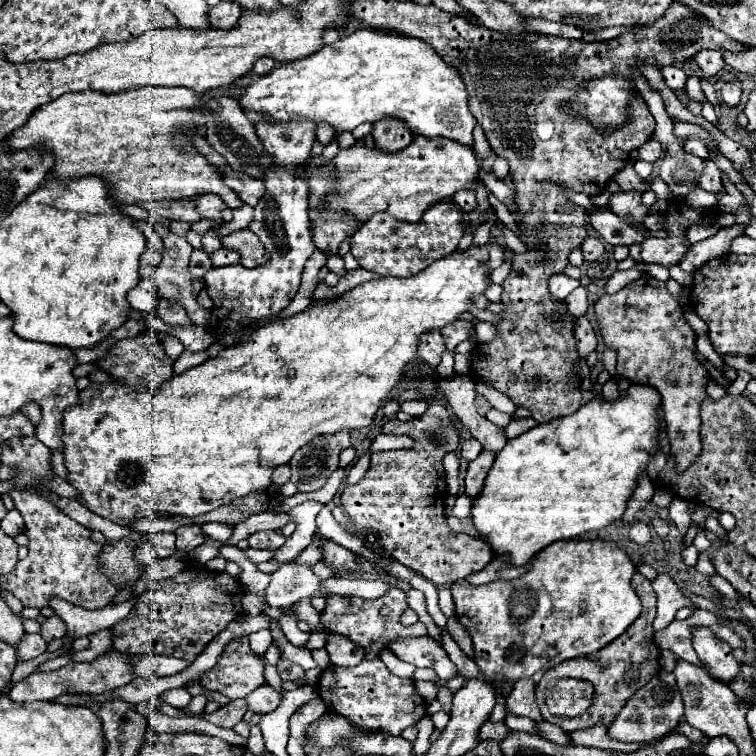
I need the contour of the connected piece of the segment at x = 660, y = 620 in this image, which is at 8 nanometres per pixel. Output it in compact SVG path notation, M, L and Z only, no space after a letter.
M660 574L654 582L654 592L658 596L658 616L654 620L654 630L664 630L670 626L670 622L674 620L674 614L682 608L682 606L690 606L692 610L696 608L684 594L682 590L676 586L676 582L666 576Z

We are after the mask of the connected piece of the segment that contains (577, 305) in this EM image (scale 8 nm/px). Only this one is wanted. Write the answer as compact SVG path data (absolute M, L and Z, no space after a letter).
M576 288L568 298L566 298L566 304L568 304L568 312L576 318L584 316L588 312L588 290L586 288Z

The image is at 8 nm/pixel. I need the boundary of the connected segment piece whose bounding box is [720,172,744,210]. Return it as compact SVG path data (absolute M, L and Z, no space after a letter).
M722 172L722 180L726 184L726 194L720 198L720 210L736 210L736 208L740 208L740 202L744 200L744 196L730 182L730 178L728 178L726 172Z

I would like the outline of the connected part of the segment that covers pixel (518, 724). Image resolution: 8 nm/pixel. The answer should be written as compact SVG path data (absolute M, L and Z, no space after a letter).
M506 708L506 724L508 724L508 728L512 728L512 730L526 730L526 732L536 734L536 724L534 724L534 720L516 716L516 714L512 714L508 708Z

